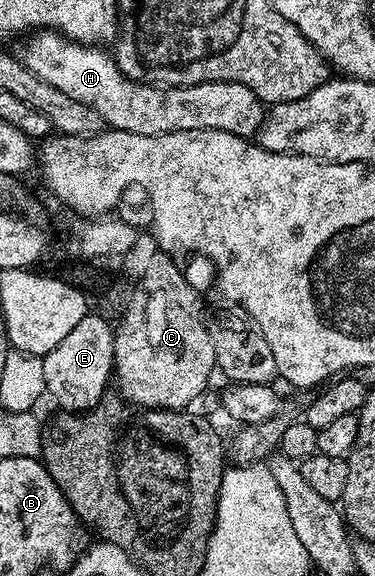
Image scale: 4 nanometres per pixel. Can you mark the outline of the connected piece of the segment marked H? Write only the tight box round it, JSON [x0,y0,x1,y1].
[22,33,265,137]

